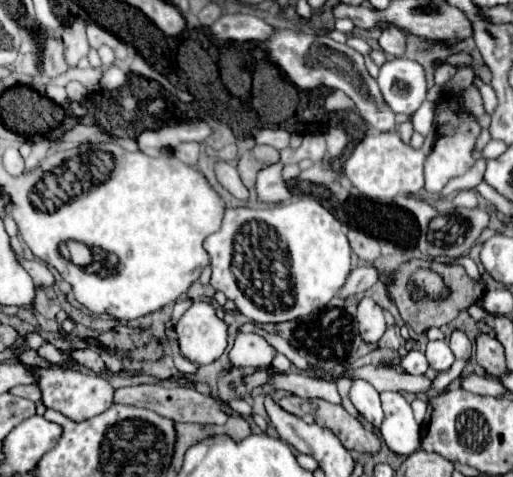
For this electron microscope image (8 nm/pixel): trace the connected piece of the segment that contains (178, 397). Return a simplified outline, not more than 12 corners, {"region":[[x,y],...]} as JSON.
{"region":[[137,384],[115,390],[117,404],[175,422],[225,424],[213,396],[195,388]]}

